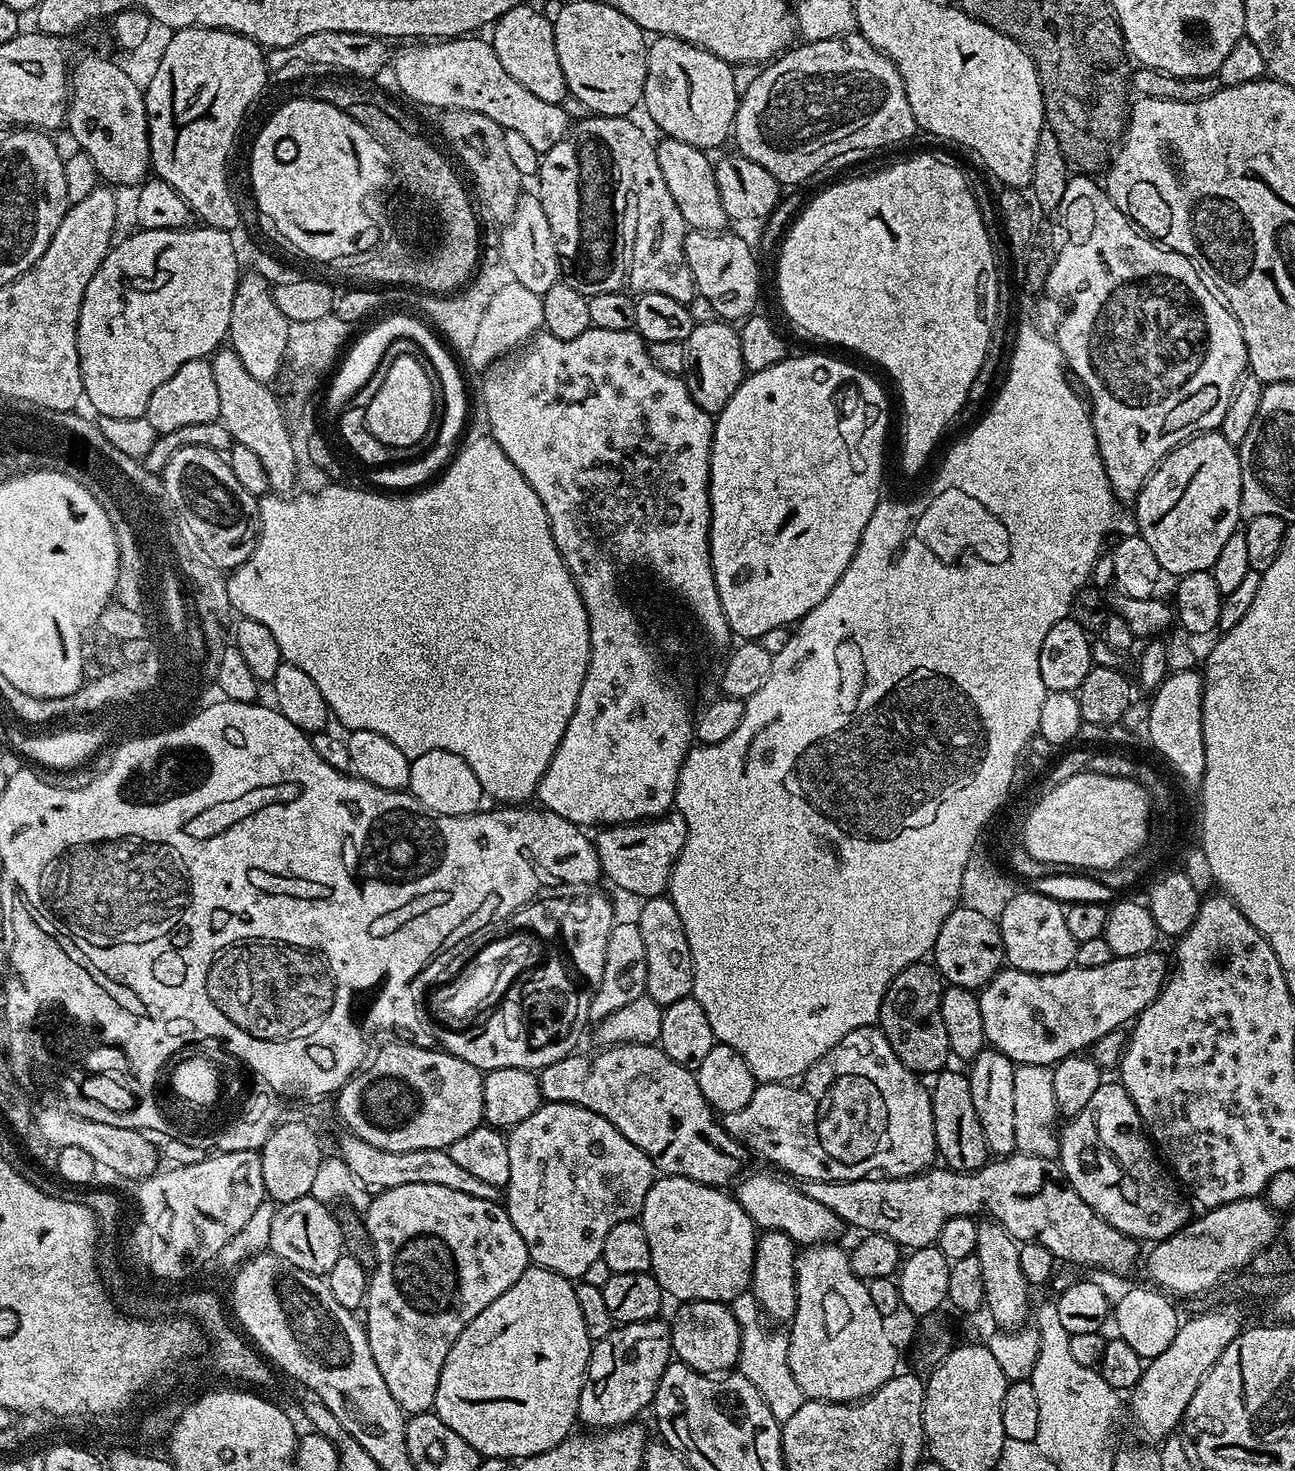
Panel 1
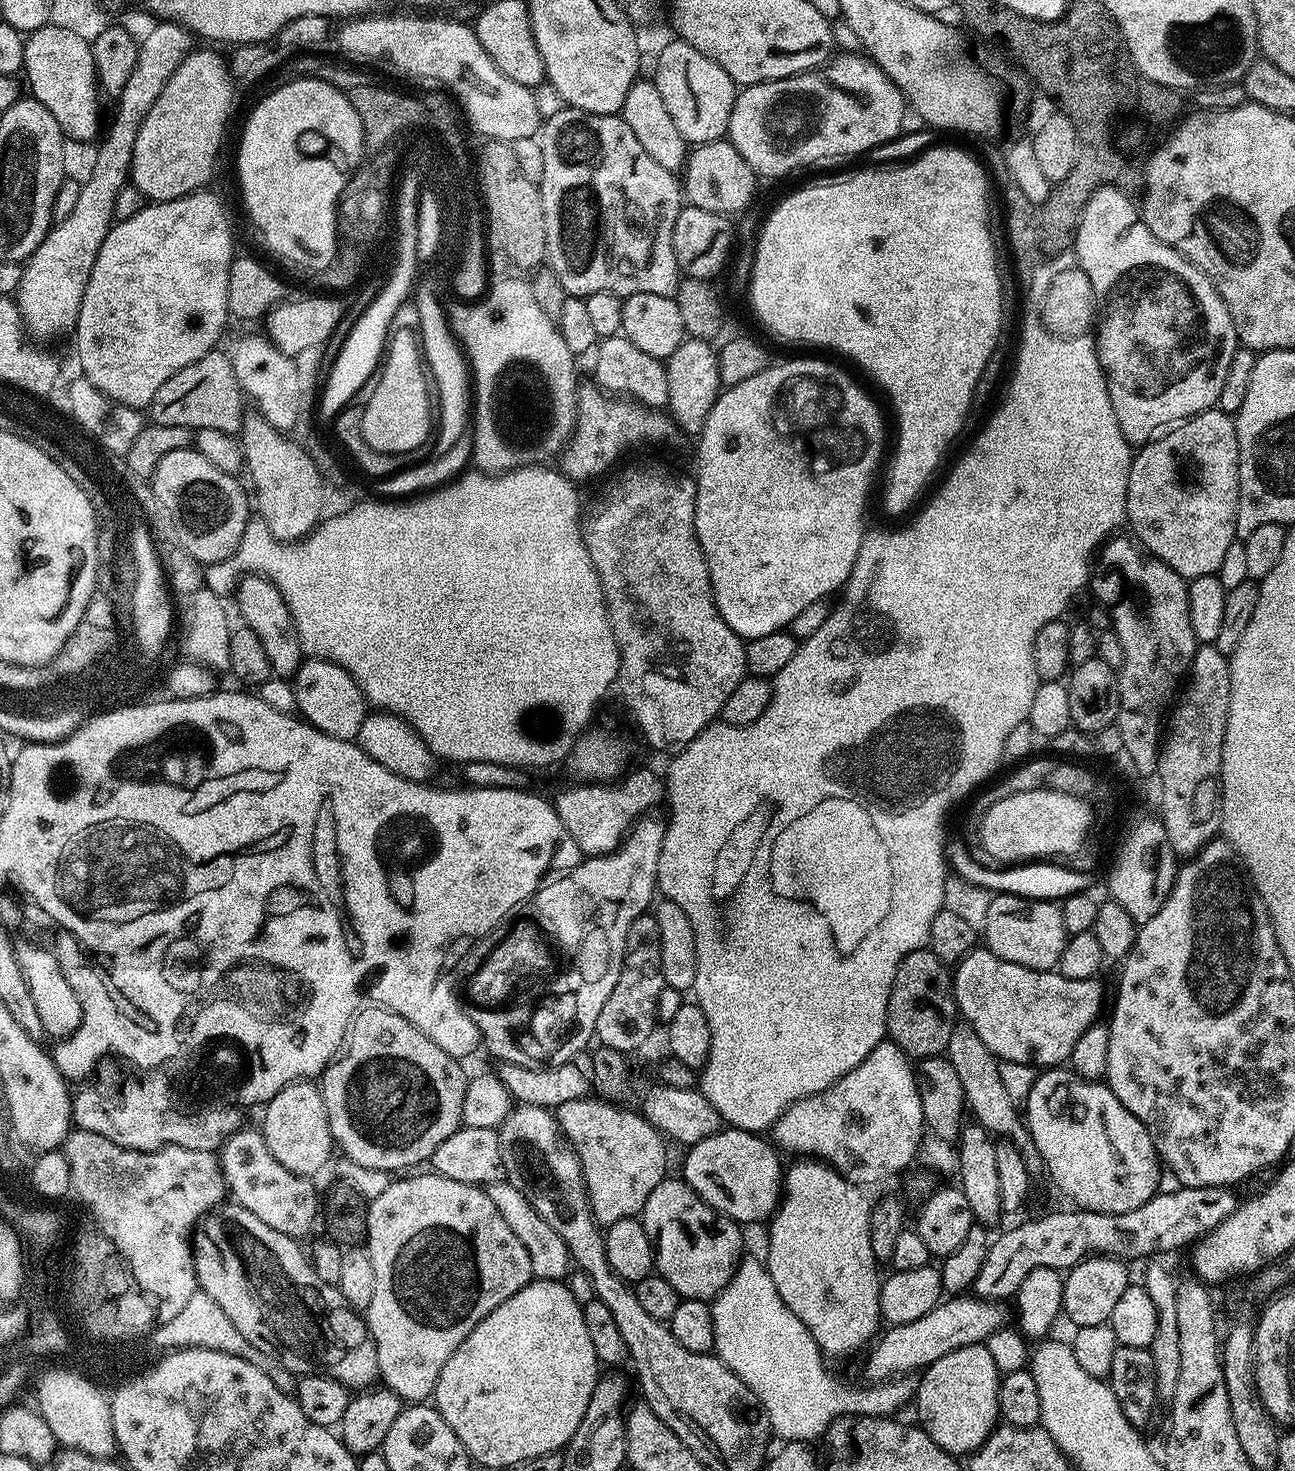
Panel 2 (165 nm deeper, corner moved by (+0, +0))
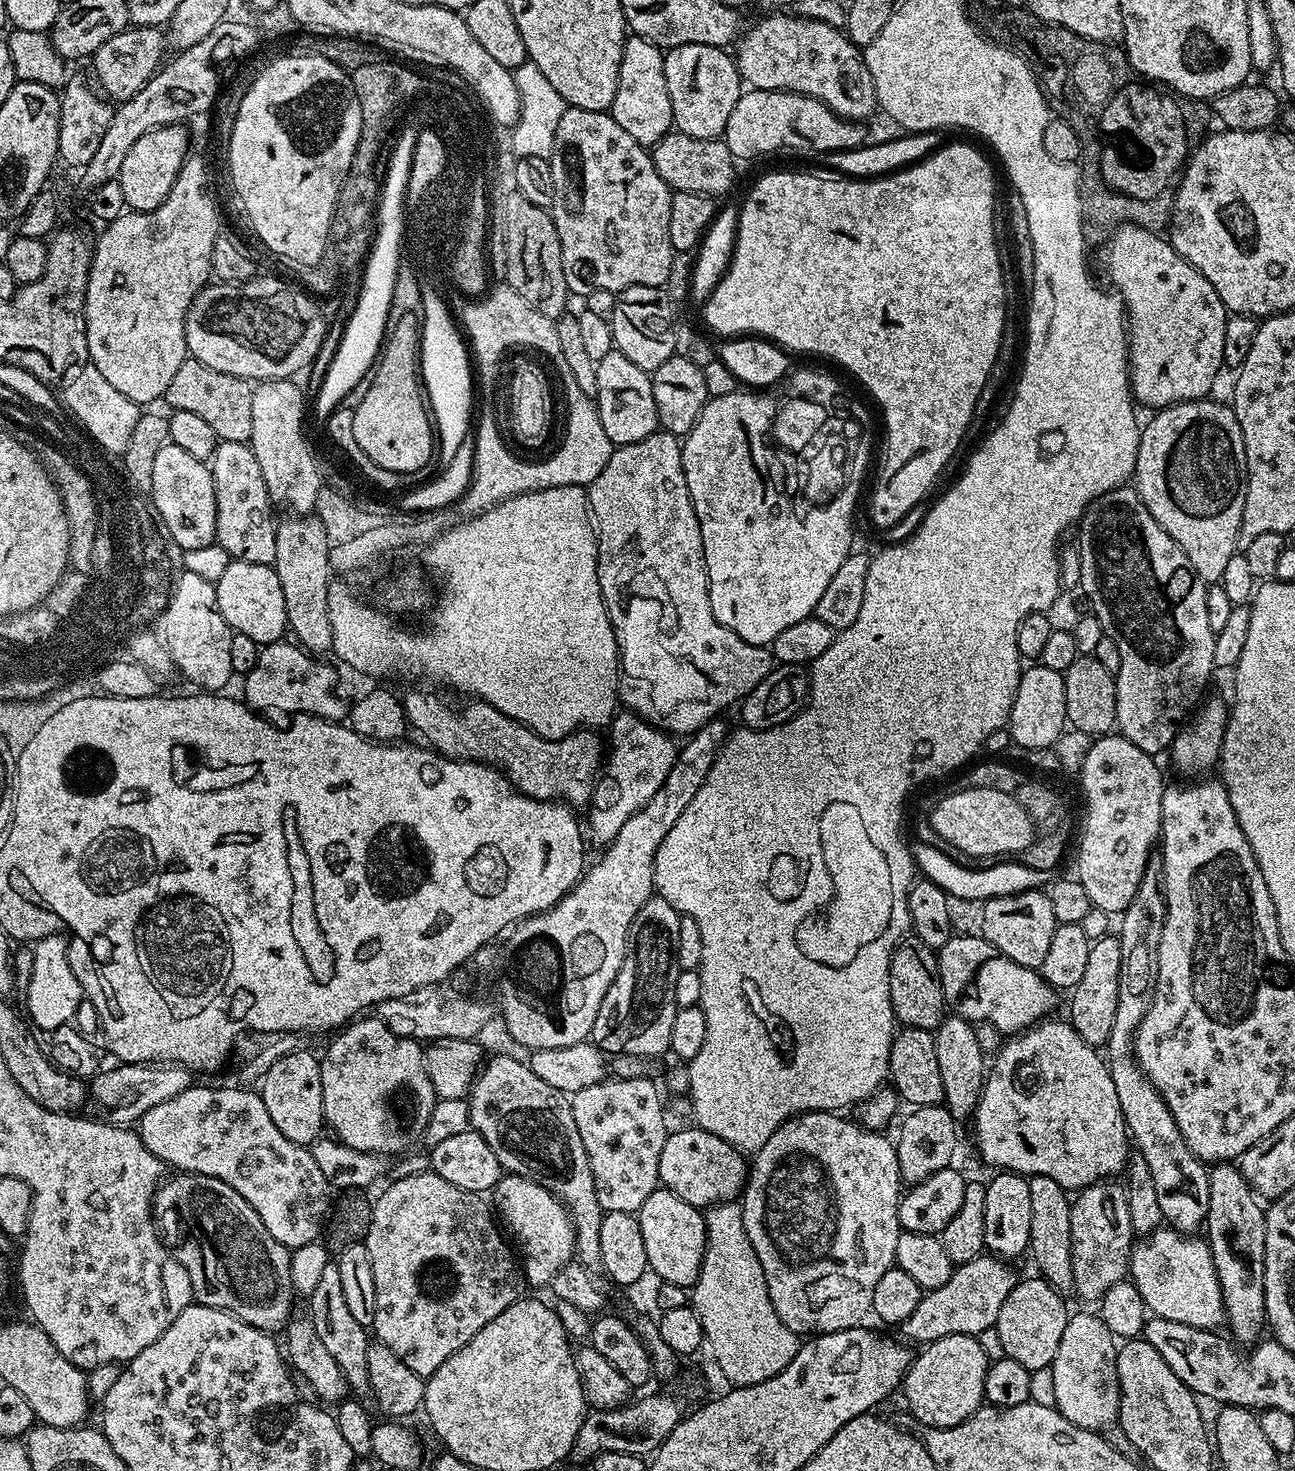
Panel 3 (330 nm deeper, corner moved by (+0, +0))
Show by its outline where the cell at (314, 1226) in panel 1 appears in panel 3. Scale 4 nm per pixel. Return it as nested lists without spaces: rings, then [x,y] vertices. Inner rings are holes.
[[[330,1262],[326,1270],[318,1278],[318,1286],[314,1286],[312,1293],[307,1295],[308,1309],[306,1315],[314,1322],[314,1330],[318,1330],[318,1338],[326,1345],[334,1362],[338,1362],[342,1372],[346,1374],[348,1391],[355,1399],[364,1402],[372,1395],[369,1375],[369,1361],[367,1360],[367,1348],[370,1343],[369,1329],[346,1306],[346,1297],[342,1291],[342,1274],[338,1274],[338,1266]]]

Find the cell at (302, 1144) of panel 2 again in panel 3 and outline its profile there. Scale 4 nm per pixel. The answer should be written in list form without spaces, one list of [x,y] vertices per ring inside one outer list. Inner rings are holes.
[[[308,1050],[291,1052],[278,1058],[278,1062],[263,1073],[263,1080],[264,1085],[259,1085],[258,1091],[262,1102],[266,1102],[266,1111],[270,1113],[274,1126],[278,1126],[278,1130],[282,1130],[290,1142],[305,1146],[315,1144],[326,1128],[320,1060],[312,1057]]]

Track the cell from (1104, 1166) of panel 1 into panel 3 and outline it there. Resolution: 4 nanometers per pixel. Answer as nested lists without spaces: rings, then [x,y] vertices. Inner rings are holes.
[[[1045,1018],[1038,1024],[1033,1024],[1025,1032],[1013,1035],[1005,1039],[1004,1044],[996,1053],[991,1061],[990,1067],[986,1072],[984,1089],[980,1095],[980,1101],[976,1103],[974,1121],[976,1120],[976,1148],[980,1151],[980,1156],[988,1164],[993,1164],[993,1169],[1003,1170],[1005,1172],[1018,1172],[1021,1176],[1045,1176],[1054,1178],[1058,1186],[1065,1190],[1079,1190],[1088,1188],[1091,1184],[1099,1184],[1107,1181],[1125,1171],[1130,1155],[1130,1137],[1128,1134],[1128,1125],[1124,1123],[1124,1115],[1118,1106],[1118,1094],[1114,1090],[1112,1074],[1108,1070],[1105,1057],[1097,1049],[1092,1048],[1084,1042],[1078,1030],[1072,1028],[1067,1019],[1056,1020],[1057,1018]]]

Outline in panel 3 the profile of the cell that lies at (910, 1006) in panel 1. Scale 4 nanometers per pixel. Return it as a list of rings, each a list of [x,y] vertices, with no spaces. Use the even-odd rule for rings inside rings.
[[[908,934],[896,945],[890,958],[890,1002],[893,1017],[903,1027],[932,1032],[943,1022],[946,1001],[938,970],[937,949],[926,946],[917,936]]]

